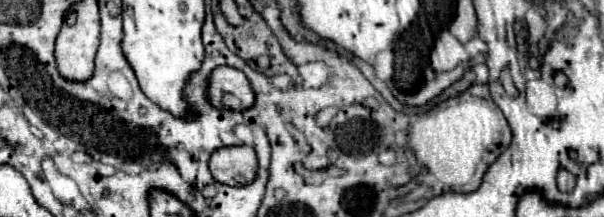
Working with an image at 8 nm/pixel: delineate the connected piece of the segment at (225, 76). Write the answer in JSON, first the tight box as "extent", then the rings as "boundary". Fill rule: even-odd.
{"extent":[208,67,254,109],"boundary":[[[216,67],[210,73],[210,87],[208,87],[208,99],[216,109],[222,109],[220,95],[222,91],[230,91],[242,101],[242,109],[252,107],[254,93],[246,79],[246,75],[234,67]]]}

